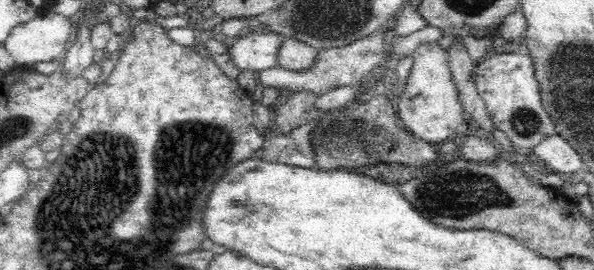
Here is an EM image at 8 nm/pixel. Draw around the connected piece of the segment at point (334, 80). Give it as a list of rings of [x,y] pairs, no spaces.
[[[386,26],[361,40],[348,44],[348,46],[318,49],[312,68],[302,70],[302,72],[286,70],[278,64],[275,67],[260,71],[257,78],[258,88],[274,86],[278,88],[278,91],[290,90],[295,94],[309,91],[320,96],[340,87],[347,87],[352,84],[356,86],[362,81],[362,78],[374,70],[374,66],[386,62],[384,50],[384,40],[386,39],[384,37],[388,29],[389,27]]]

